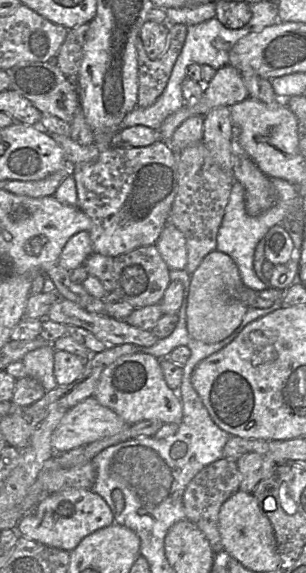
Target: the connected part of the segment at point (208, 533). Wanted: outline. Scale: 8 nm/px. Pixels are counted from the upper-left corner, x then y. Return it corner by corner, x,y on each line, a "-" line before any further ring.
221,458
198,472
184,491
183,505
186,519
196,524
204,533
215,554
224,551
218,528
218,516
221,506
239,491
240,482
241,474
236,461

